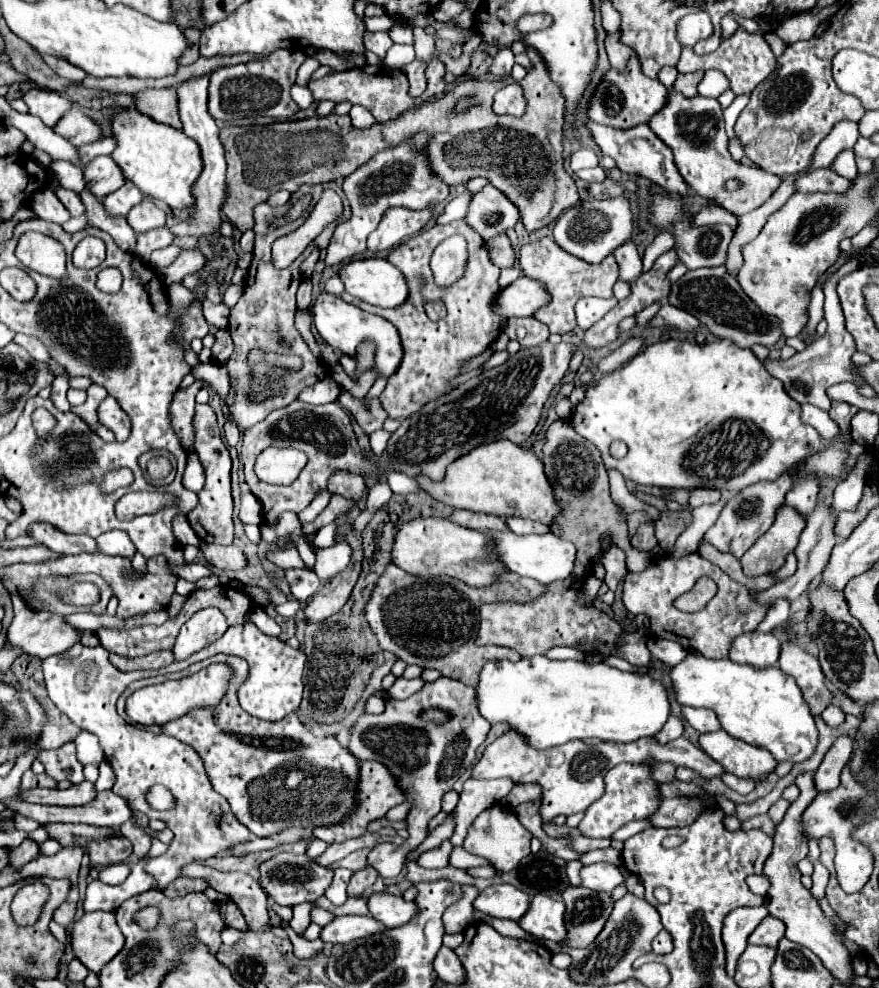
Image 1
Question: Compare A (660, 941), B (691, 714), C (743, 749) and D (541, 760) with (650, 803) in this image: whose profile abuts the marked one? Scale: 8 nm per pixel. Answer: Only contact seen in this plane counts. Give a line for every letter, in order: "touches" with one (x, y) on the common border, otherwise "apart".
A: apart
B: apart
C: apart
D: touches (606, 774)

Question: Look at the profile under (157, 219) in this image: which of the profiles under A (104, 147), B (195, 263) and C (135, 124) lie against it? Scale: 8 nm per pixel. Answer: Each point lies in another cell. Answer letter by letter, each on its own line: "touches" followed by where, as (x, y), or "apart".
A: apart
B: apart
C: touches (154, 199)

